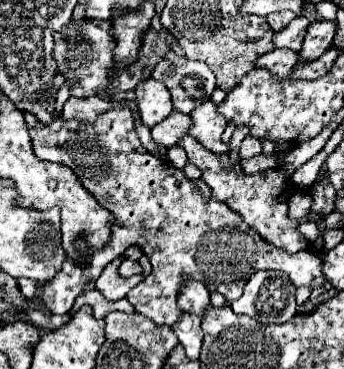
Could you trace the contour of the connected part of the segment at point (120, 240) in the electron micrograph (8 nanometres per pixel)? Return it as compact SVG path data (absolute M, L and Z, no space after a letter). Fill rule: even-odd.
M130 108L110 110L102 114L96 124L58 118L50 128L42 128L34 114L24 114L24 120L30 128L32 150L38 160L68 166L82 186L116 218L112 240L106 248L98 250L84 266L62 268L54 280L42 286L40 298L46 310L54 314L70 312L76 296L84 290L92 290L104 266L124 254L132 244L140 244L150 256L154 272L138 283L128 294L128 300L140 314L156 324L172 326L182 316L178 294L184 280L202 280L228 302L242 296L246 280L250 280L254 268L282 270L290 276L296 288L308 286L316 290L326 284L322 262L316 254L310 254L308 250L286 254L268 244L242 220L242 216L238 216L238 212L212 200L210 188L204 180L188 180L184 172L176 170L170 162L148 154L136 136ZM144 228L146 238L142 238Z

